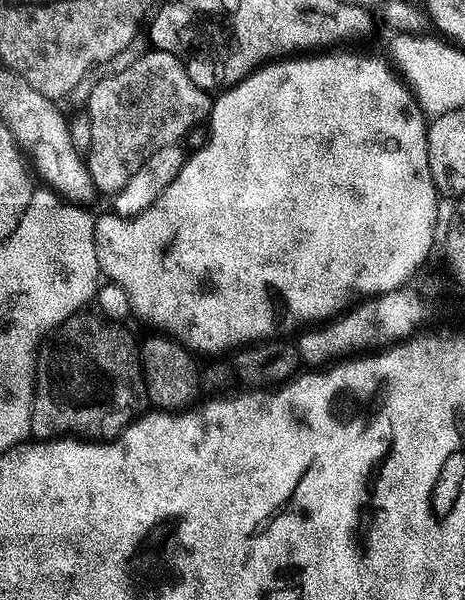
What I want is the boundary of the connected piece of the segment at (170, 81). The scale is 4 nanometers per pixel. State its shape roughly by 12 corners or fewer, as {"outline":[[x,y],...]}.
{"outline":[[149,49],[92,102],[90,169],[114,196],[207,123],[213,95]]}

